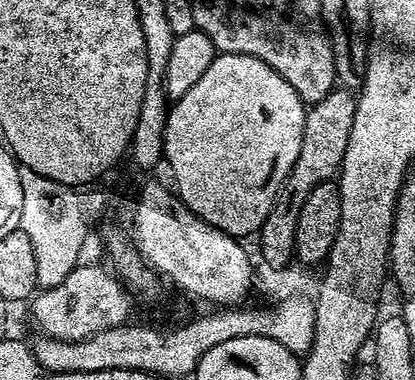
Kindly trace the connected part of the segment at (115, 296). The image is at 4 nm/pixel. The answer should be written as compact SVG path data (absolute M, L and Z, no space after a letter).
M78 265L55 288L42 290L32 296L33 319L42 336L70 343L91 337L108 327L125 326L130 322L129 310L133 307L129 298L130 292L116 274L108 275L101 267Z

